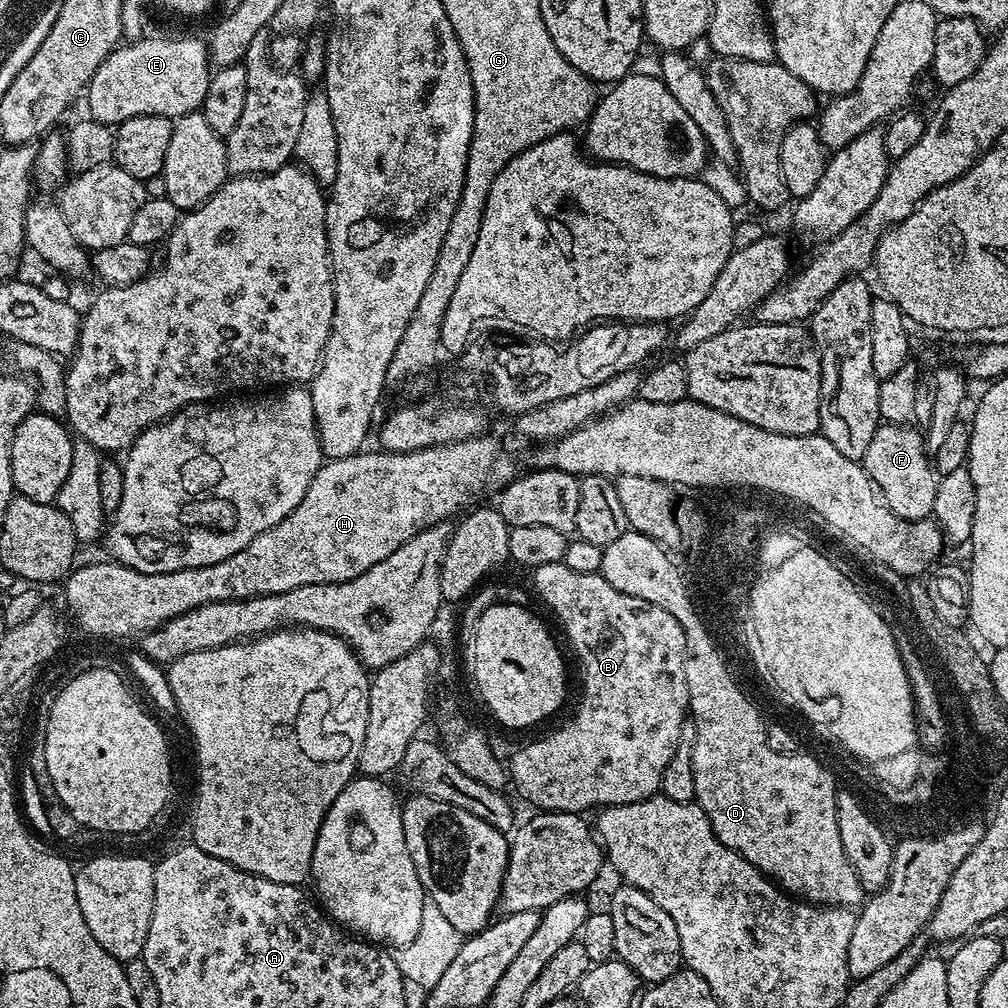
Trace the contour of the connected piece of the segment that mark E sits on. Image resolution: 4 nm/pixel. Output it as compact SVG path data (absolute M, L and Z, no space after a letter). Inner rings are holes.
M151 36L121 43L100 63L86 89L91 119L115 126L138 114L185 116L203 105L210 75L207 43L196 36Z

